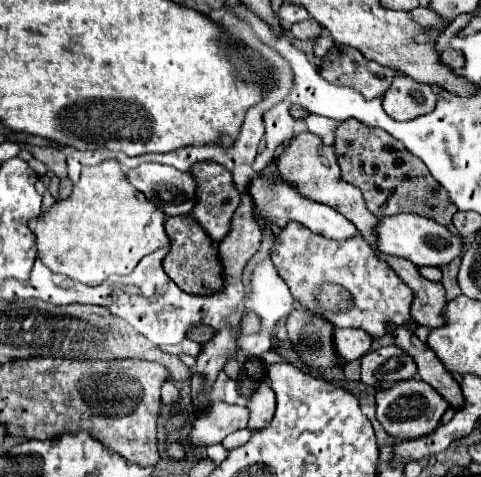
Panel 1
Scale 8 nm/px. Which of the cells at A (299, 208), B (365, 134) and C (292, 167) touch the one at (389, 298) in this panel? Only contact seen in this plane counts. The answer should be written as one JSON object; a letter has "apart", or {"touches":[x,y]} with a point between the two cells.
{"A":{"touches":[316,232]},"B":"apart","C":{"touches":[366,240]}}

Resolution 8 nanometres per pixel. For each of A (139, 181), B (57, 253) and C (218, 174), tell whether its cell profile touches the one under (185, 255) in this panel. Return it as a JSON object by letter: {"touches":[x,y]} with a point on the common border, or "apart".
{"A":{"touches":[178,214]},"B":{"touches":[166,232]},"C":{"touches":[203,229]}}

